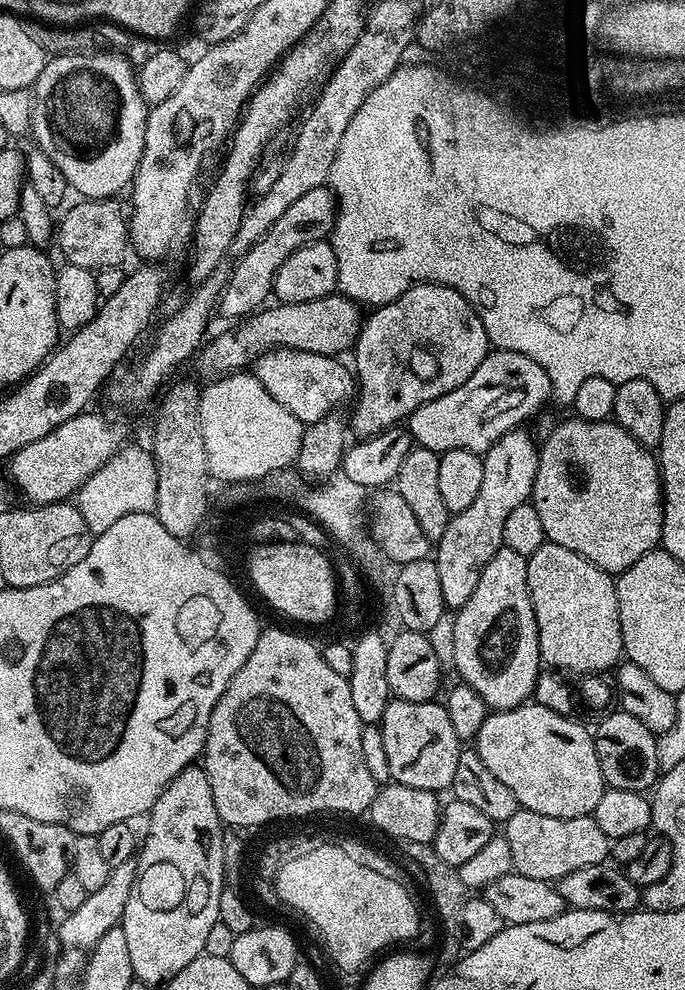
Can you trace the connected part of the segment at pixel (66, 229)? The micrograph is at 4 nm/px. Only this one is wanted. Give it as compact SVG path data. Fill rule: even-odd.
M81 199L64 217L58 220L58 242L69 264L83 268L105 268L123 261L124 251L130 248L126 212L120 209L119 199Z

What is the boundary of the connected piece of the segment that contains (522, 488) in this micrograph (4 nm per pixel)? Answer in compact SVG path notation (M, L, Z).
M518 427L502 434L502 438L498 438L498 442L494 442L494 446L490 446L487 452L483 453L482 490L478 490L478 498L474 498L474 502L470 502L470 506L466 506L466 510L457 512L451 517L446 526L446 534L442 534L442 538L435 541L434 559L438 566L438 579L442 585L445 609L455 610L466 606L470 594L474 594L474 590L478 586L478 578L482 578L482 570L486 566L486 562L490 562L490 558L494 558L496 551L504 547L502 529L506 526L506 517L517 506L531 501L534 478L538 474L540 449L537 441L532 441L531 434L524 431L523 427Z

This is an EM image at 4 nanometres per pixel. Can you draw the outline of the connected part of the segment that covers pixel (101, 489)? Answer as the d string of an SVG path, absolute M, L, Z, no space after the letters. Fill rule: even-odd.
M125 445L122 450L124 468L120 468L119 459L105 462L93 476L80 487L74 497L86 526L94 534L108 532L110 526L126 514L153 513L157 506L157 466L151 451L138 446Z

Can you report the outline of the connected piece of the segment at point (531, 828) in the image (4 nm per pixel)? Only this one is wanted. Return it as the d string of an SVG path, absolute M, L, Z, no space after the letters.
M520 808L503 821L502 835L510 842L510 854L514 857L512 867L526 878L538 878L555 882L582 866L603 864L610 856L610 841L602 834L595 815L578 818L550 818L529 808Z

